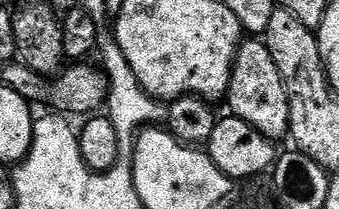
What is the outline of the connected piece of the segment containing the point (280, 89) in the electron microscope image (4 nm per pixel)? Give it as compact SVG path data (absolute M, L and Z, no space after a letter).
M247 39L240 44L229 79L225 105L231 108L228 110L234 116L249 123L249 127L271 141L279 143L282 137L288 136L291 124L285 83L281 79L281 71L277 71L277 63L273 63L273 55L269 55L269 47L262 40Z

